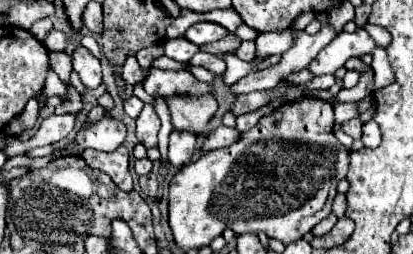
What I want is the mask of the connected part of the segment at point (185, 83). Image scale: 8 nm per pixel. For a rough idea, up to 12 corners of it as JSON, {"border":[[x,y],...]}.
{"border":[[150,68],[148,94],[174,96],[212,92],[212,84],[186,70]]}

